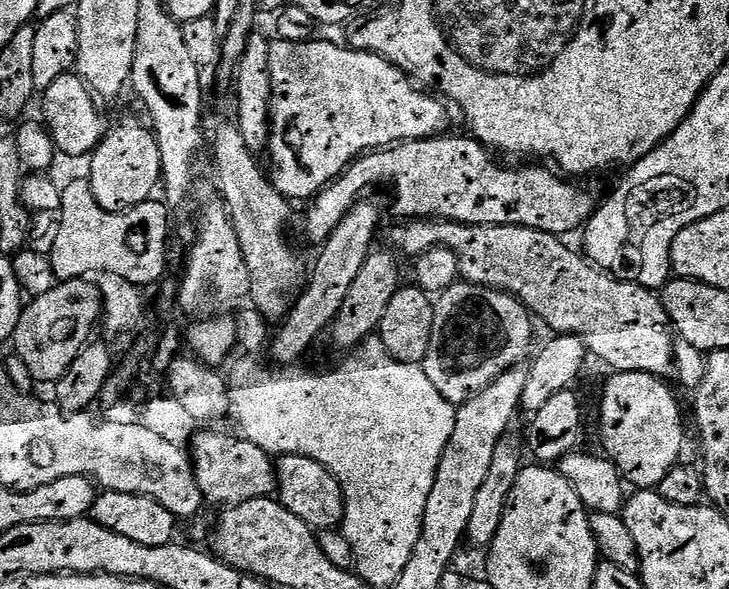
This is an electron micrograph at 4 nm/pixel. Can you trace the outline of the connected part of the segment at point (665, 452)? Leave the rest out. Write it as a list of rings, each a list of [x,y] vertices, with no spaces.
[[[617,372],[609,377],[600,400],[603,451],[633,489],[659,489],[662,478],[666,478],[683,457],[680,455],[684,452],[684,416],[680,413],[680,404],[659,376]]]

